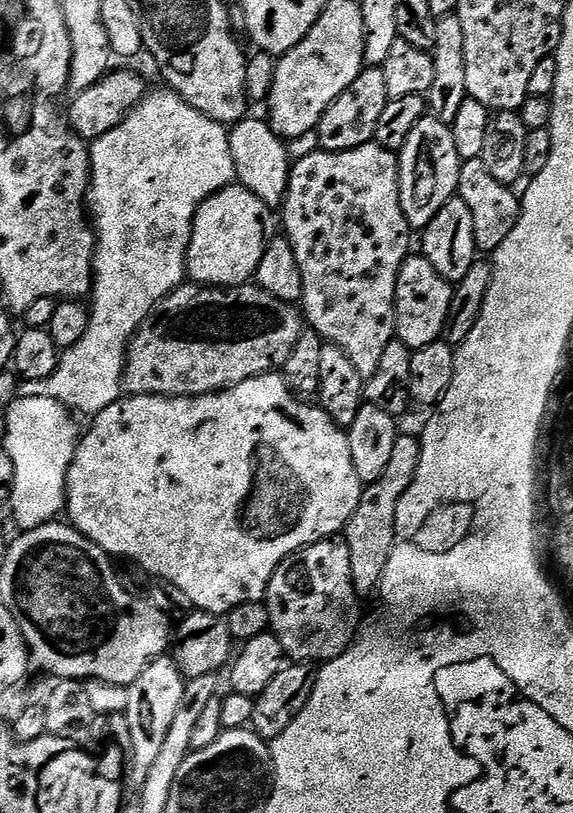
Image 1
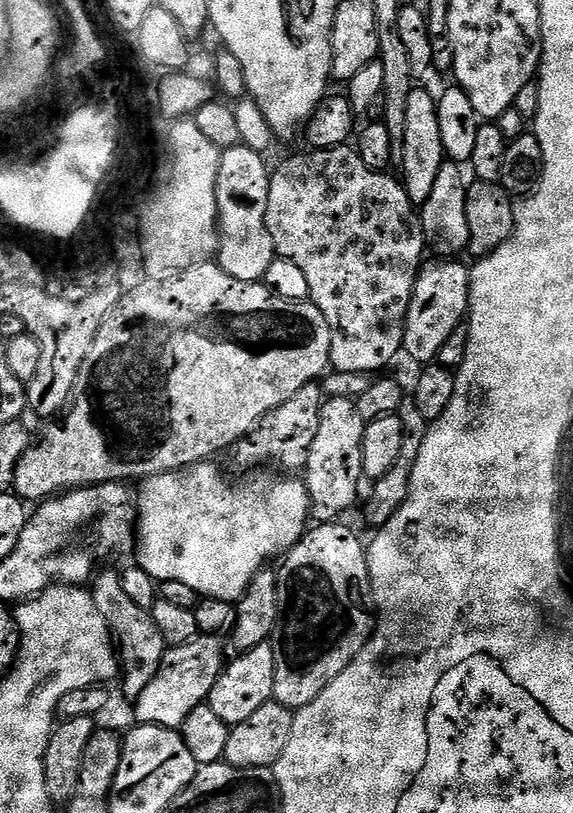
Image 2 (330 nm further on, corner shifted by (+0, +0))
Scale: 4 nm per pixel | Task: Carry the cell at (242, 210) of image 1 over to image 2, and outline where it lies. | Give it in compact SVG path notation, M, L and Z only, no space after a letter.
M247 143L235 144L232 148L225 148L220 153L220 175L224 177L216 188L216 201L220 207L218 221L218 263L234 278L242 282L255 284L263 281L266 270L276 259L276 247L270 238L270 230L266 230L266 202L268 201L267 187L251 188L248 184L239 184L236 180L228 180L228 176L260 176L264 172L264 160L252 148L247 148Z

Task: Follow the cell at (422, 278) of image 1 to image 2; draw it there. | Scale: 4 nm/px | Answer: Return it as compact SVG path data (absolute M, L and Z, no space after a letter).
M440 258L437 264L425 263L420 270L420 276L414 286L414 294L410 298L410 310L406 314L406 326L404 327L403 351L408 352L412 360L417 360L417 365L427 366L439 357L442 346L450 334L460 324L465 323L468 314L468 278L470 275L467 267L463 268L456 258Z

